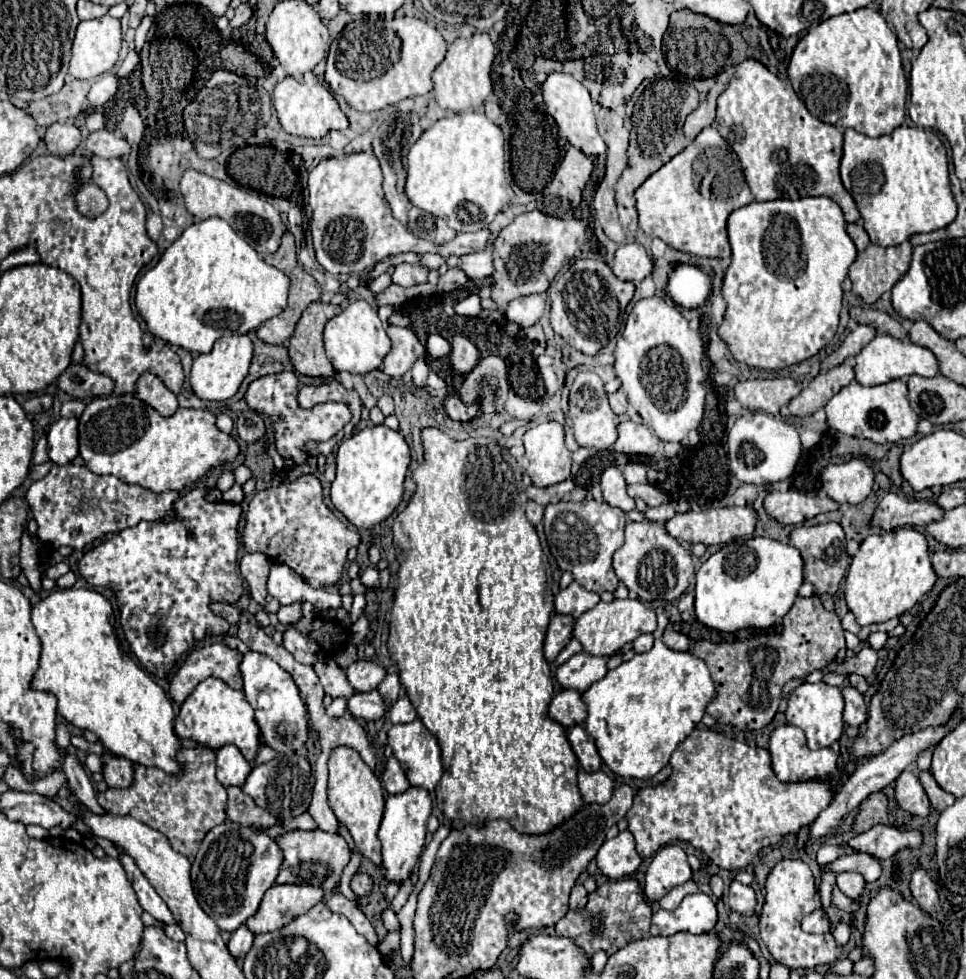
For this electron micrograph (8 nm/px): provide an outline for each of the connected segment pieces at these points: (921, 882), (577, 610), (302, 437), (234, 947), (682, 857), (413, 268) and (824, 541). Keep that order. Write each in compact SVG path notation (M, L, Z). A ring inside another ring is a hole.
M918 867L914 873L912 873L912 879L910 879L910 891L914 895L914 899L918 901L918 905L932 913L932 911L940 911L940 901L938 901L938 891L936 891L936 883L930 879L930 875Z
M572 581L566 589L562 589L556 595L556 601L554 601L556 609L554 611L556 613L564 613L564 615L572 615L574 619L578 619L584 611L592 609L598 601L600 601L598 593L586 591L582 585Z
M282 371L258 377L248 385L246 391L246 403L262 413L268 413L274 423L276 433L276 449L284 457L294 457L296 461L304 461L306 441L324 442L334 437L348 421L350 421L350 409L344 403L318 403L312 409L298 407L296 395L298 395L298 377L294 371Z
M240 925L228 941L228 951L232 953L232 957L244 959L246 953L250 951L250 947L252 947L252 939L254 939L254 933L246 925Z
M664 845L646 869L644 893L650 901L660 901L672 887L692 879L688 855L680 845Z
M402 263L402 265L396 265L396 271L392 275L392 281L396 285L402 285L402 287L412 287L412 285L424 283L426 281L426 273L428 273L428 269L424 269L420 265Z
M830 521L830 523L814 525L814 527L800 525L800 527L792 529L790 545L800 549L802 559L804 559L804 579L814 585L814 593L834 595L846 573L846 567L850 565L850 555L846 551L846 539L844 539L844 531L842 531L840 523ZM834 541L836 541L836 557L834 557Z

